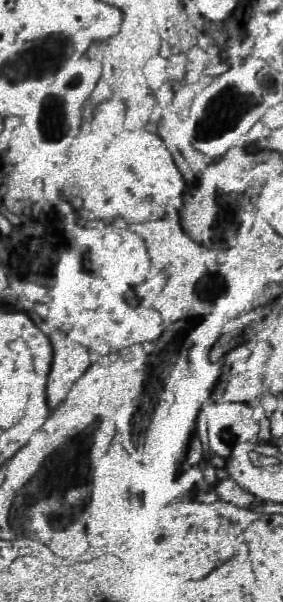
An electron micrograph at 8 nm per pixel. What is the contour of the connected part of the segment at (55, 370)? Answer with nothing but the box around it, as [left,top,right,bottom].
[46,332,90,406]

